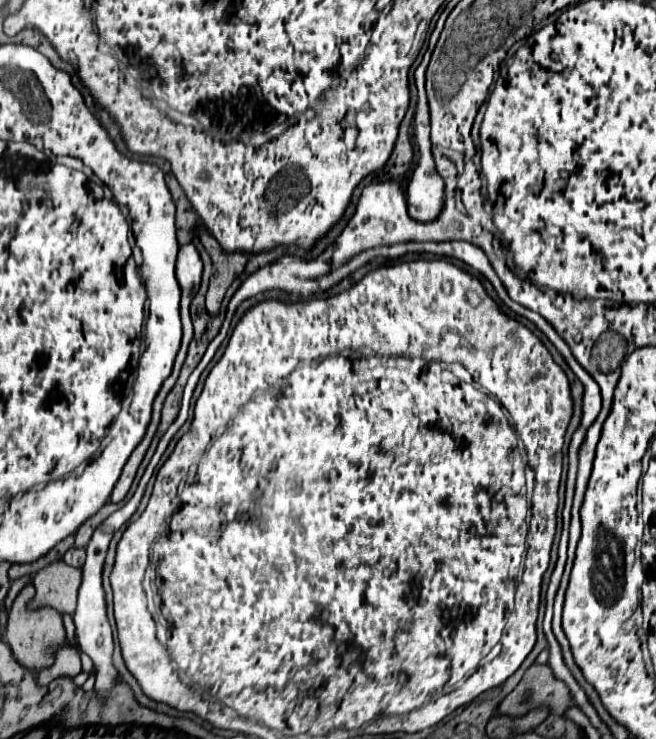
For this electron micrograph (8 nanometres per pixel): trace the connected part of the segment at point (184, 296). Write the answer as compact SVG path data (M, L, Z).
M185 244L179 248L177 254L177 280L181 286L181 322L183 322L183 334L189 334L191 330L191 316L189 316L189 304L193 296L199 290L201 284L201 258L193 244Z

